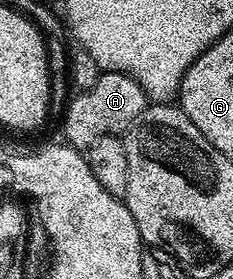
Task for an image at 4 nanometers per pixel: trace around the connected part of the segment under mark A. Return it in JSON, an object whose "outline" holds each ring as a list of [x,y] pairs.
{"outline":[[[105,70],[94,81],[90,89],[73,94],[62,116],[64,122],[63,138],[77,149],[87,149],[91,143],[104,135],[120,135],[136,122],[138,113],[149,106],[150,100],[145,95],[142,85],[134,81],[132,75],[121,71]]]}

